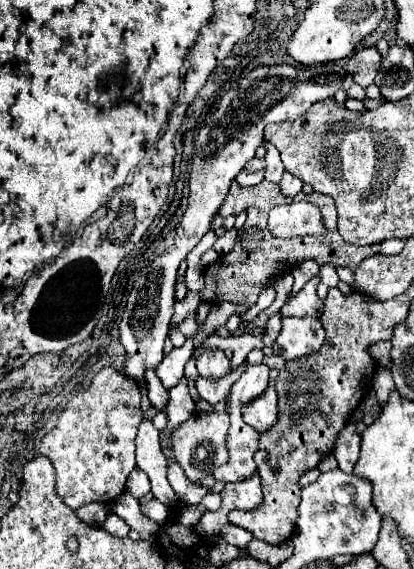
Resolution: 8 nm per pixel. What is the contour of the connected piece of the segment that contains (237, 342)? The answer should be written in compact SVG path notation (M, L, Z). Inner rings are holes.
M249 333L241 335L241 337L226 337L222 338L217 334L211 335L205 340L205 343L195 351L195 357L199 357L203 353L203 349L231 349L233 351L233 357L231 357L231 371L237 369L241 363L245 363L247 355L251 349L263 349L263 339L259 337L253 337Z

